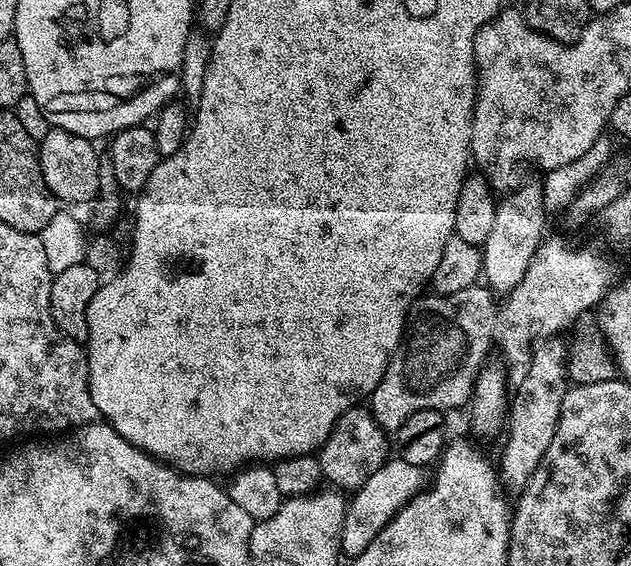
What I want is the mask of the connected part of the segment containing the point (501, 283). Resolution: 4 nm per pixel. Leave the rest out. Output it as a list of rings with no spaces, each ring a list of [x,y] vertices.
[[[525,181],[516,190],[505,193],[497,201],[496,210],[490,236],[482,245],[482,278],[489,290],[497,295],[506,296],[511,290],[518,288],[518,284],[522,284],[526,268],[530,268],[536,249],[546,237],[546,211],[540,182]]]

